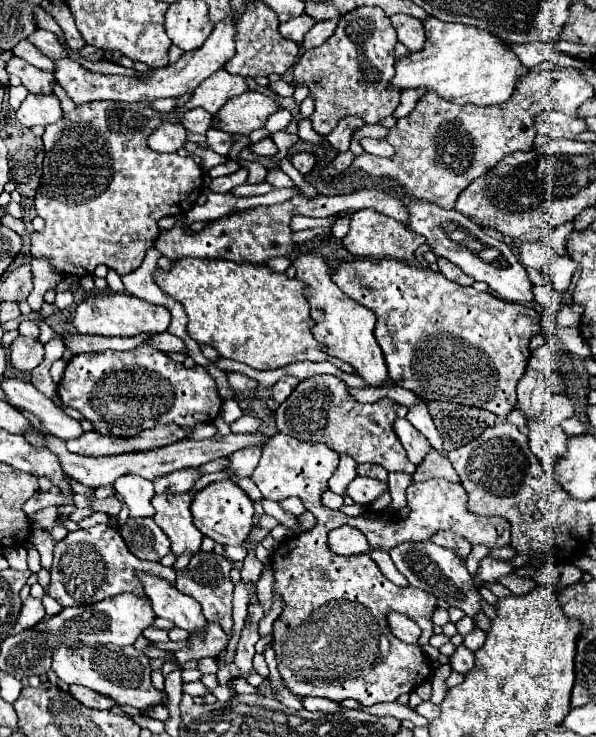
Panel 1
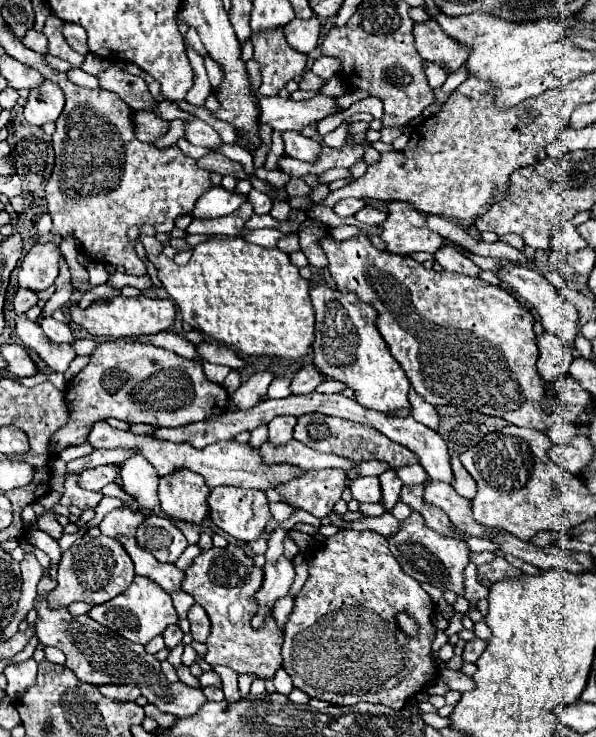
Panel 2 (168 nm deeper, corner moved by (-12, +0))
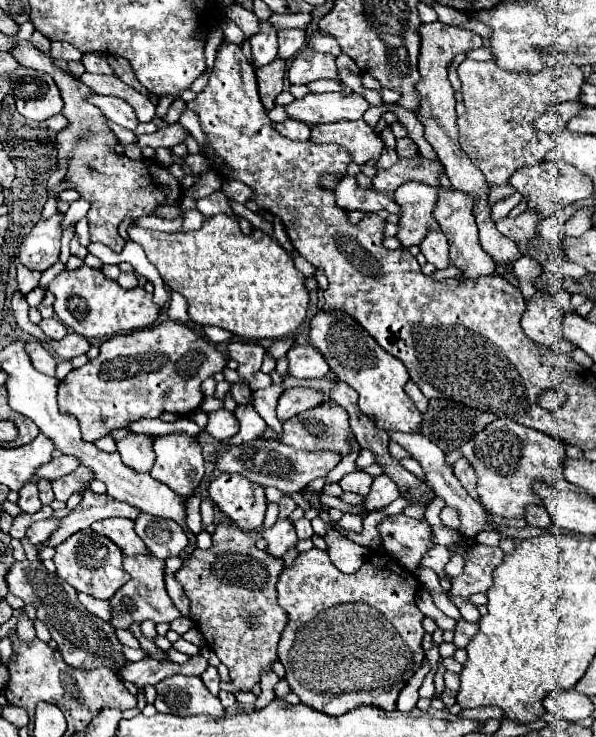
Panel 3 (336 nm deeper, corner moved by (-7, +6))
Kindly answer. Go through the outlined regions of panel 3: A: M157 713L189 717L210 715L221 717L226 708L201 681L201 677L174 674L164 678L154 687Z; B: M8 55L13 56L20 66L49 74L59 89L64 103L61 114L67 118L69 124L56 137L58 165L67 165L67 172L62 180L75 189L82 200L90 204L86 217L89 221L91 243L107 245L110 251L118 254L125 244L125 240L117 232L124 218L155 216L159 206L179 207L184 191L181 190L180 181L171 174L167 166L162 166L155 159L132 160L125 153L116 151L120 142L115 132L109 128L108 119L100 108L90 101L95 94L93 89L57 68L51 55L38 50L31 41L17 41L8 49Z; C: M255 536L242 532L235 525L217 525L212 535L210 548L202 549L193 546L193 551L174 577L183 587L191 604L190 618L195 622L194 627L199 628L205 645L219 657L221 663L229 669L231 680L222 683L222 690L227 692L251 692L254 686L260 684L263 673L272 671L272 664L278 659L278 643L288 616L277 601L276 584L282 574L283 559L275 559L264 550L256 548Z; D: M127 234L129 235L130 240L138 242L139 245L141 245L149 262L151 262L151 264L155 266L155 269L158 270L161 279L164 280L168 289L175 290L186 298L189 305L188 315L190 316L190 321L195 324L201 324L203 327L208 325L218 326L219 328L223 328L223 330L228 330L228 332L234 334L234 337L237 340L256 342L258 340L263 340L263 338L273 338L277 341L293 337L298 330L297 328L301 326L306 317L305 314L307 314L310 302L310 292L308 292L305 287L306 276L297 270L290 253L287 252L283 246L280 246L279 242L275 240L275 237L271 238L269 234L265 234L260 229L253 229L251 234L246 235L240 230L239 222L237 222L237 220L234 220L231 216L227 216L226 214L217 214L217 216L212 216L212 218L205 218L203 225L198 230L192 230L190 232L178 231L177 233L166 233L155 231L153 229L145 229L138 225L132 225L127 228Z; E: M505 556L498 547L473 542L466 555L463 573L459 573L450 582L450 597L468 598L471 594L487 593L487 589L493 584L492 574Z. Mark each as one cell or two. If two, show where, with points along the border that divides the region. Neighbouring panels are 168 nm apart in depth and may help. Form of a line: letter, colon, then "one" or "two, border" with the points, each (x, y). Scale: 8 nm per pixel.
A: one
B: one
C: one
D: one
E: one

